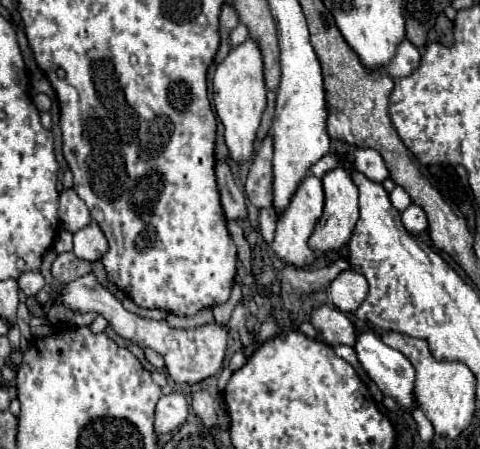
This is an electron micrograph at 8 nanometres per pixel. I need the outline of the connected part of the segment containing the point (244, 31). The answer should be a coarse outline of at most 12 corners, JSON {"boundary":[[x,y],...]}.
{"boundary":[[244,23],[230,31],[230,45],[244,43],[248,39],[248,27]]}

